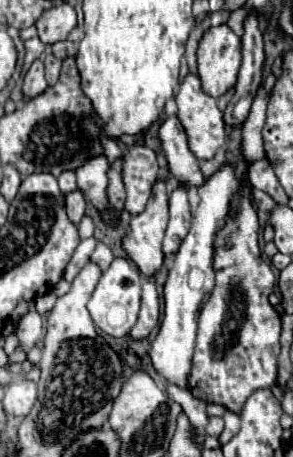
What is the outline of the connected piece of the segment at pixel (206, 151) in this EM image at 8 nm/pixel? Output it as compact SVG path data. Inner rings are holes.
M188 73L184 77L184 81L180 83L180 89L176 93L176 105L178 105L178 119L188 135L188 145L190 151L198 157L198 159L210 159L214 157L214 153L226 143L228 133L224 127L224 119L222 119L222 111L216 105L216 99L206 95L202 91L202 83L200 77L194 73Z

